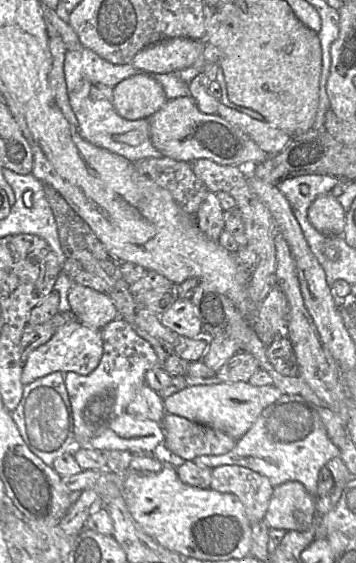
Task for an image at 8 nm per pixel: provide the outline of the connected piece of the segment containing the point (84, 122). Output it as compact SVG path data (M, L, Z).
M86 47L67 50L63 69L70 107L77 119L79 134L83 139L112 153L119 154L131 162L163 156L151 142L149 118L124 119L116 112L111 101L90 97L92 85L104 84L114 88L122 80L140 72L138 69L131 63L122 65L110 63Z

